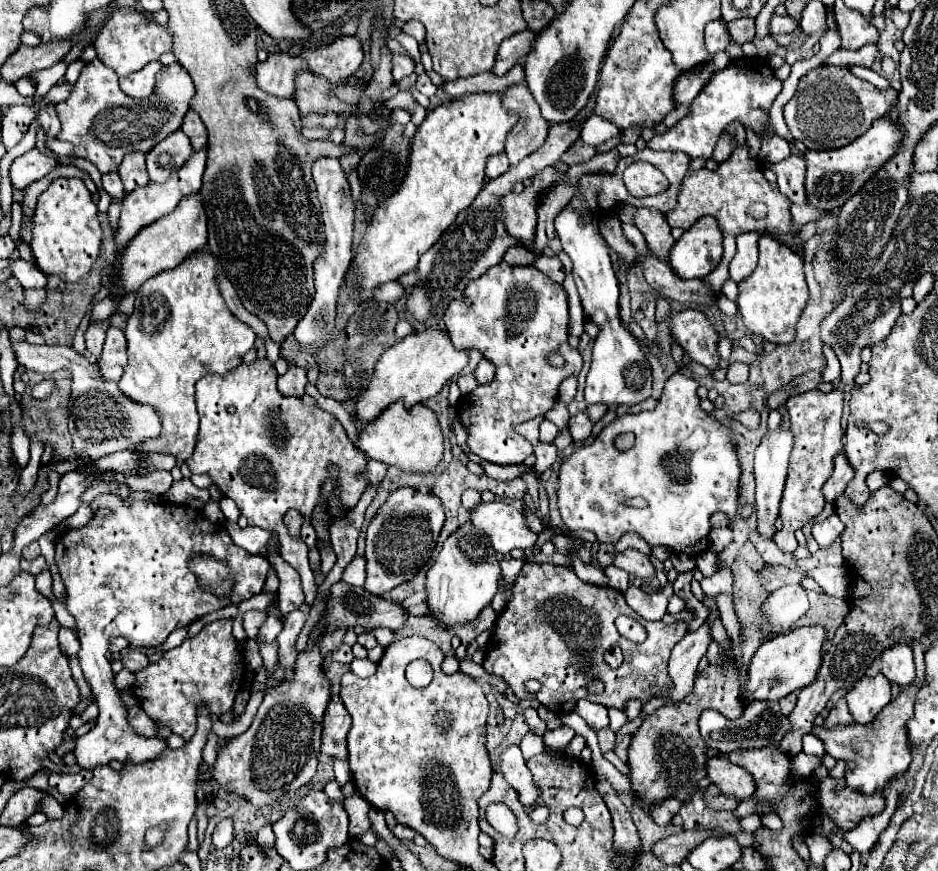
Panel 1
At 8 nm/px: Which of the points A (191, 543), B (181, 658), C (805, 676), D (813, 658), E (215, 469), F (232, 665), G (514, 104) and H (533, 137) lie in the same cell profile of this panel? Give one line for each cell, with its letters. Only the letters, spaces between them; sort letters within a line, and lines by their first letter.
A
B F
C D
E
G H

